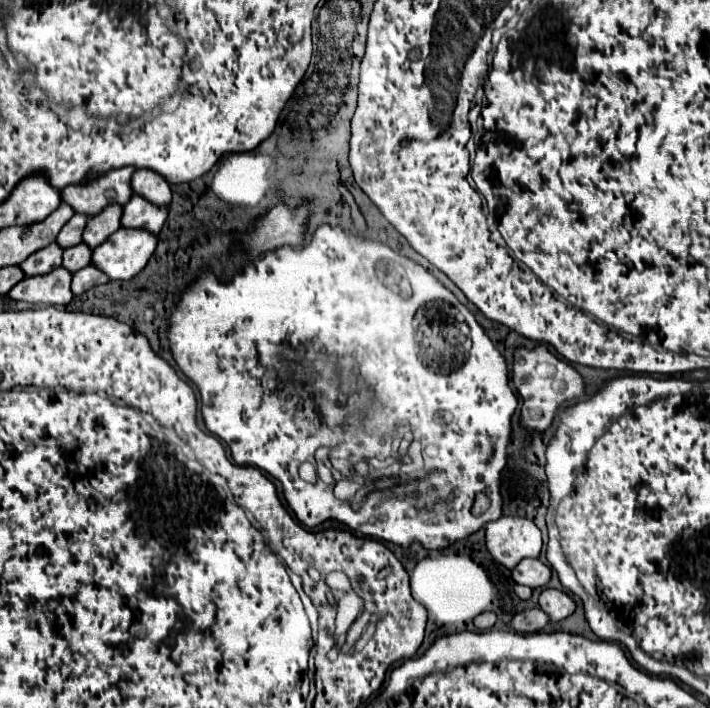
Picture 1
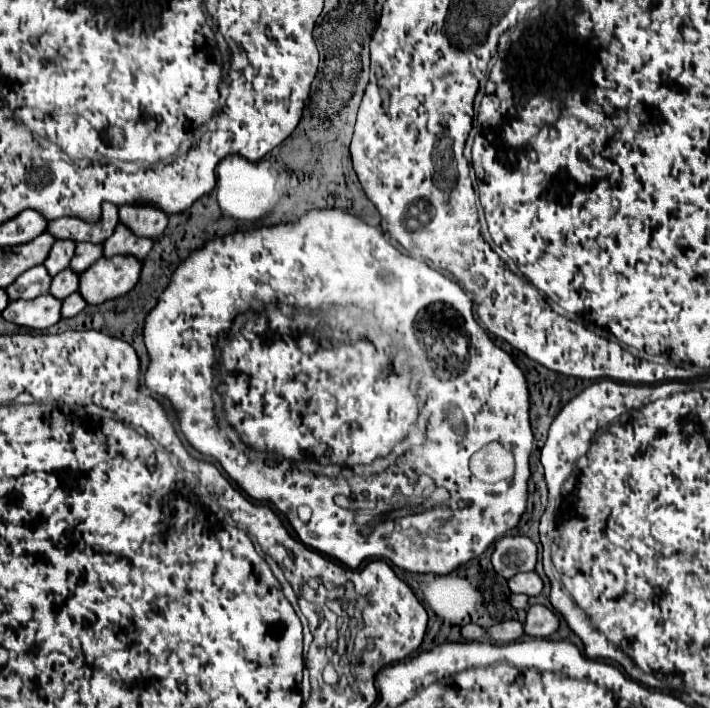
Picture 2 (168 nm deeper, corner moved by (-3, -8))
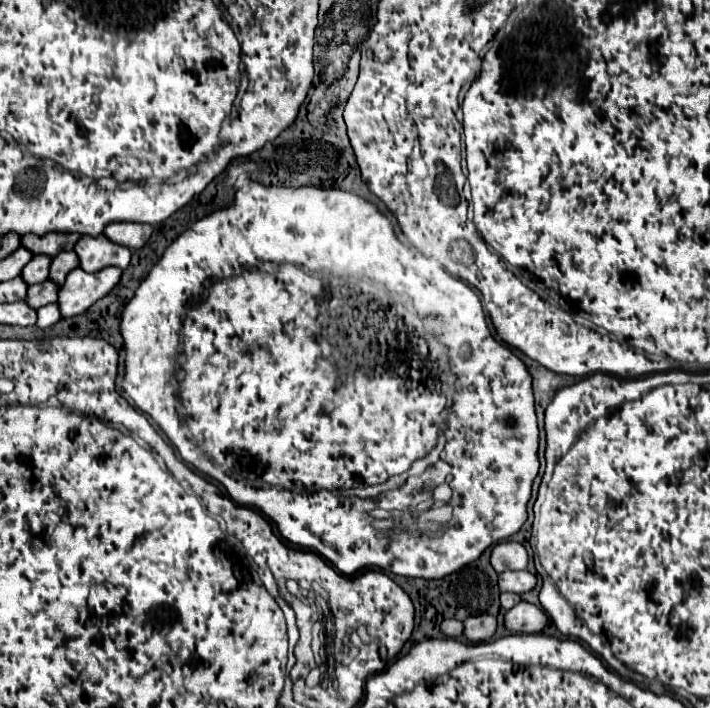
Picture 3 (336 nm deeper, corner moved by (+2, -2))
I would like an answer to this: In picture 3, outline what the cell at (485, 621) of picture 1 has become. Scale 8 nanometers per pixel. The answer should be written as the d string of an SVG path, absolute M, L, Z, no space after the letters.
M445 619L441 623L441 631L447 635L447 637L461 637L463 635L463 623L457 621L457 619Z

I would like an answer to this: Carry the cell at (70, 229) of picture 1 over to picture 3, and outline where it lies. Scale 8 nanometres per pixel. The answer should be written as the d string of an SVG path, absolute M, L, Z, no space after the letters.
M39 253L33 257L33 261L29 261L29 265L25 265L21 275L29 285L43 283L49 277L49 265L51 265L51 257L45 257L43 253Z

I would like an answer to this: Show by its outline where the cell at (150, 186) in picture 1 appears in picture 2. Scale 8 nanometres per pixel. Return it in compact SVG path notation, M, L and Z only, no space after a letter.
M124 205L118 209L118 221L126 225L134 235L156 239L168 225L168 215L154 207Z

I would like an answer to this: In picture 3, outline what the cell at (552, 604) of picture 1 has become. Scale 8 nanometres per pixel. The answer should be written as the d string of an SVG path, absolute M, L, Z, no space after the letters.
M521 601L505 613L505 627L513 633L539 633L547 625L547 615L533 603Z

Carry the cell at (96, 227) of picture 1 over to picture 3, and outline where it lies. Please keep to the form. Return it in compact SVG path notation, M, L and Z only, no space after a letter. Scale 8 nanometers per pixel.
M65 251L65 253L59 253L57 257L53 257L53 263L51 263L51 271L49 271L49 279L57 281L59 285L65 283L65 277L71 269L75 269L79 265L79 259L77 259L77 253L75 251Z

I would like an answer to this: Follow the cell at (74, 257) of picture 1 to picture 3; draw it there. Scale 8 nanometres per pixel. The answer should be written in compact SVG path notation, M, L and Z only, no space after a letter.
M51 279L43 281L43 283L37 283L37 285L31 285L29 287L29 293L27 293L27 299L29 299L29 305L33 305L33 309L39 309L47 303L55 303L57 297L59 297L59 285L53 283Z

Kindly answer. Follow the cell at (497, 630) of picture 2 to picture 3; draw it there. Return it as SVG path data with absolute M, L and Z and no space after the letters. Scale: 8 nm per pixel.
M489 613L465 619L465 637L471 641L489 641L497 631L497 619Z

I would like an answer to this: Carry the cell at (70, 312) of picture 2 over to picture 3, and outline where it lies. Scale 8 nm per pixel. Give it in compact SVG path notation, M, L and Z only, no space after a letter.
M51 303L39 309L39 317L37 317L37 327L49 327L55 325L61 319L61 311L59 311L59 303Z

